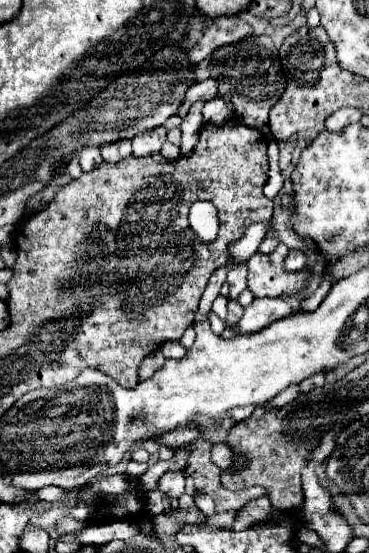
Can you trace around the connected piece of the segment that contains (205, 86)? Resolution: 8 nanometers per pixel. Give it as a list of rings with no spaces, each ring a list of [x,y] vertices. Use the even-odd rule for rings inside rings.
[[[208,77],[206,81],[194,85],[188,93],[186,93],[186,101],[196,103],[196,101],[210,101],[218,97],[218,77]]]

